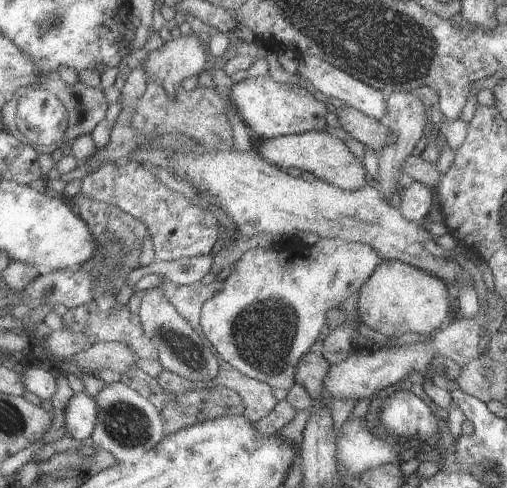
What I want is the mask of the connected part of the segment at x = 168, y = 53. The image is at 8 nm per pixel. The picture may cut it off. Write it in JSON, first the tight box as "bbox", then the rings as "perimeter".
{"bbox":[145,32,212,92],"perimeter":[[[193,32],[163,43],[160,49],[151,51],[145,64],[149,81],[159,82],[171,92],[183,79],[201,72],[207,60],[212,58],[207,45],[201,44],[201,39]]]}

